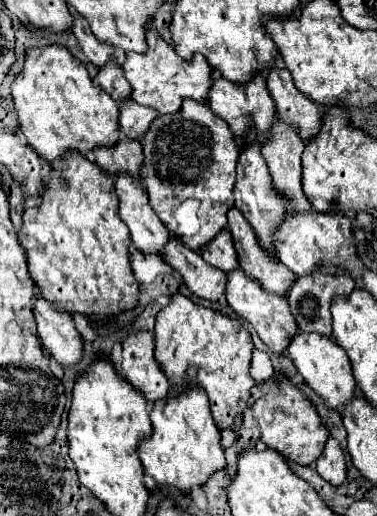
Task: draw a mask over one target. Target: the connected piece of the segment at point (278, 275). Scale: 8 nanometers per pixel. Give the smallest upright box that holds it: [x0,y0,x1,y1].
[228,208,294,296]

